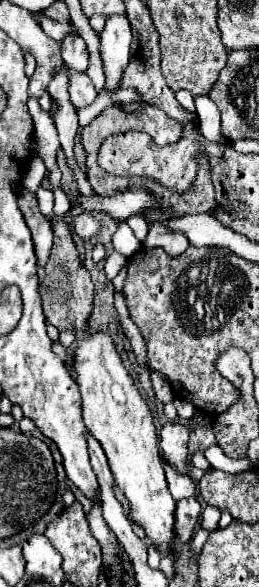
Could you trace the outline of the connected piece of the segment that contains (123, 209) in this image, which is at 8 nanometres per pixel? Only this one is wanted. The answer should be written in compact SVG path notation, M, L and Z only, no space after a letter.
M124 189L122 193L116 193L116 197L104 197L104 195L84 197L84 195L80 195L78 203L88 213L102 211L118 221L126 221L130 215L138 215L146 207L154 207L156 199L142 189Z

